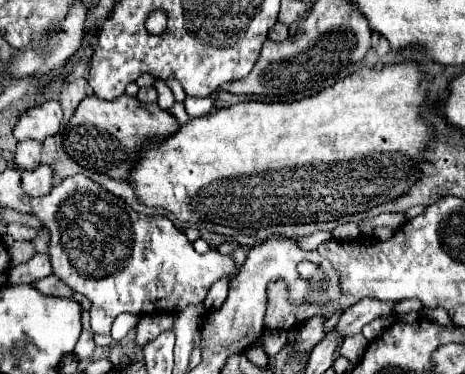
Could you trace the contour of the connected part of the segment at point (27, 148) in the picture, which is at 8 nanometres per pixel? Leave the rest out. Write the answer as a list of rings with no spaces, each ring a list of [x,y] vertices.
[[[26,139],[20,141],[16,147],[16,165],[20,169],[34,169],[40,165],[40,151],[42,151],[42,143],[34,141],[34,139]]]

